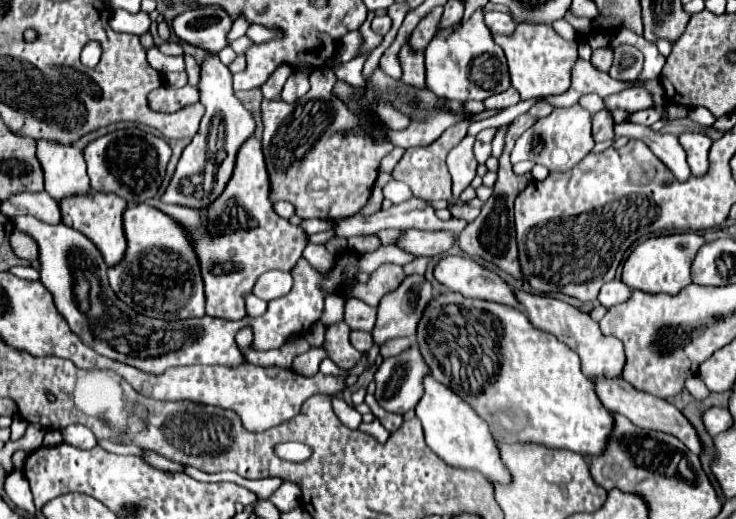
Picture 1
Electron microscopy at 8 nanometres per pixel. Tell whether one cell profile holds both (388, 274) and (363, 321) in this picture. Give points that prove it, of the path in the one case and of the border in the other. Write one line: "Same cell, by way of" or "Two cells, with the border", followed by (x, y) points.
Two cells, with the border (344, 300), (350, 298), (360, 299), (360, 302), (365, 302), (367, 303), (367, 305), (371, 305), (371, 307), (377, 308)

